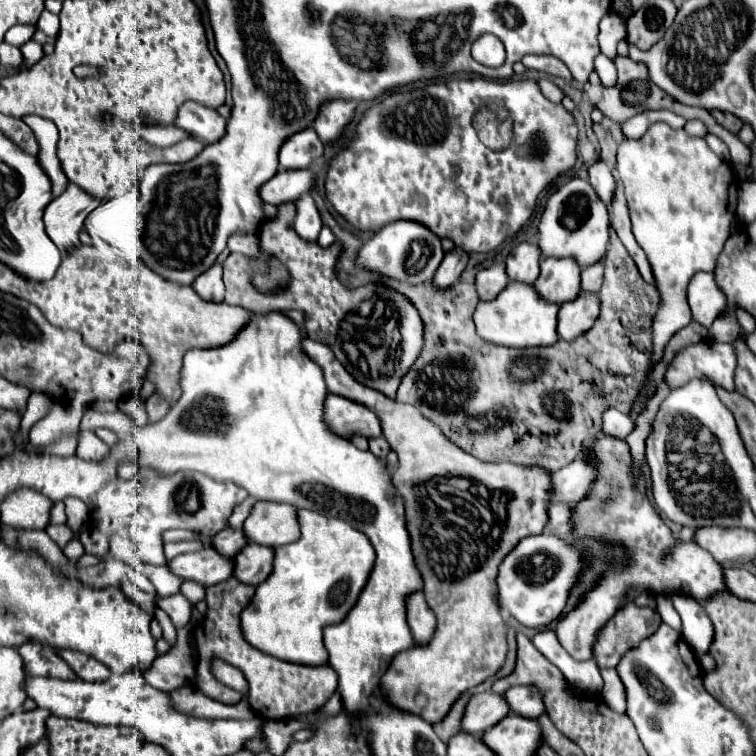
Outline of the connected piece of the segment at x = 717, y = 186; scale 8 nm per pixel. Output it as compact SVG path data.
M653 123L641 139L625 139L617 151L617 171L625 187L633 235L651 263L655 285L661 295L651 325L651 367L647 369L645 381L639 383L633 401L641 401L641 405L637 411L633 405L629 409L629 417L635 425L657 391L657 385L649 381L653 365L661 361L669 339L691 323L691 309L687 305L687 285L691 277L699 271L711 273L715 269L723 243L731 235L739 177L727 161L709 149L705 139L689 137L685 129L675 131L665 123Z

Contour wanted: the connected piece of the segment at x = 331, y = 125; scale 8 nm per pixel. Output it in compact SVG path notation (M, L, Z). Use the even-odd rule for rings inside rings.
M329 99L319 107L319 113L313 119L311 127L321 137L323 143L329 143L341 137L343 127L353 119L353 115L355 115L355 101Z

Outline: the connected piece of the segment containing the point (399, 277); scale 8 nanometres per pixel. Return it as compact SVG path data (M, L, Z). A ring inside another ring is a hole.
M395 221L395 223L389 223L385 225L381 231L377 231L369 241L365 241L365 245L361 247L361 251L357 253L357 259L355 259L355 265L367 269L367 271L373 271L373 273L379 273L383 277L389 277L389 279L395 279L395 281L407 281L411 285L421 285L425 281L431 281L439 263L443 259L443 249L441 249L441 241L429 231L429 229L423 229L423 225L415 225L413 221ZM413 241L425 241L429 247L431 247L431 257L425 265L425 269L421 273L407 273L405 269L405 259L411 251L411 243Z

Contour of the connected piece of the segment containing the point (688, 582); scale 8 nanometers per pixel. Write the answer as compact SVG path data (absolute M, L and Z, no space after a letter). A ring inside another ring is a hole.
M601 435L599 449L607 453L607 457L615 457L615 453L623 453L623 457L617 461L611 461L607 465L607 477L599 477L599 485L595 485L597 495L591 493L587 501L581 501L575 505L575 523L573 533L581 539L597 539L607 545L619 543L625 545L629 551L629 565L625 565L617 573L607 573L599 585L587 593L587 599L573 609L569 615L559 619L555 625L555 633L563 649L575 657L577 661L585 661L593 655L593 645L597 641L599 629L615 615L617 607L625 601L631 601L639 593L687 593L695 597L697 601L707 601L719 591L727 591L723 569L719 563L713 561L709 553L703 553L695 541L689 543L677 543L673 539L671 529L663 523L659 513L651 507L645 485L639 487L633 481L631 473L631 455L629 447L623 439ZM671 549L669 555L665 551ZM629 589L633 589L629 595L625 595Z

